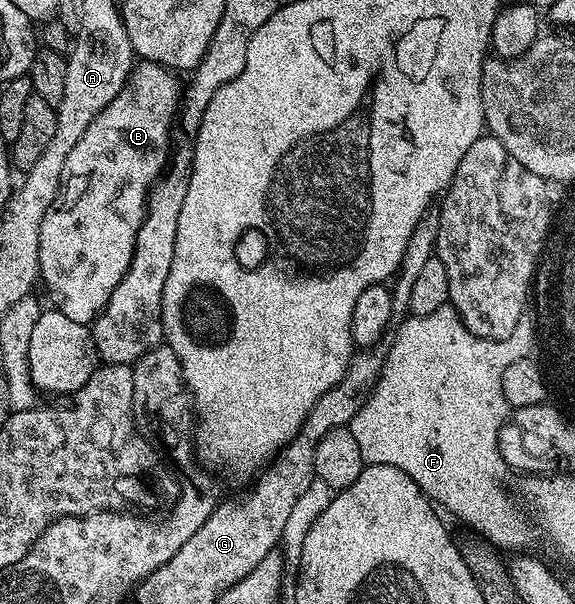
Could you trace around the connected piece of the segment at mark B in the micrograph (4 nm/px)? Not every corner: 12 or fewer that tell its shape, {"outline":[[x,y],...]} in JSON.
{"outline":[[140,61],[65,159],[39,276],[94,322],[169,162],[176,71]]}

